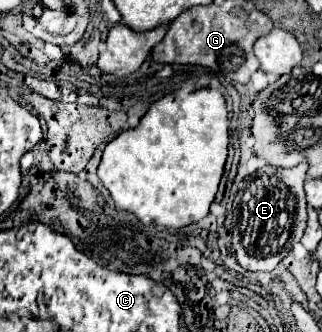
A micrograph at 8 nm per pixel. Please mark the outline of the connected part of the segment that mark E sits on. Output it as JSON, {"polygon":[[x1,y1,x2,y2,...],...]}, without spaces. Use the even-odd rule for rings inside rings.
{"polygon":[[306,162,294,168,264,166,244,180,244,186,236,192,232,202,232,246,238,264,244,270,272,272,276,264,290,252,306,228,306,198,304,176]]}

